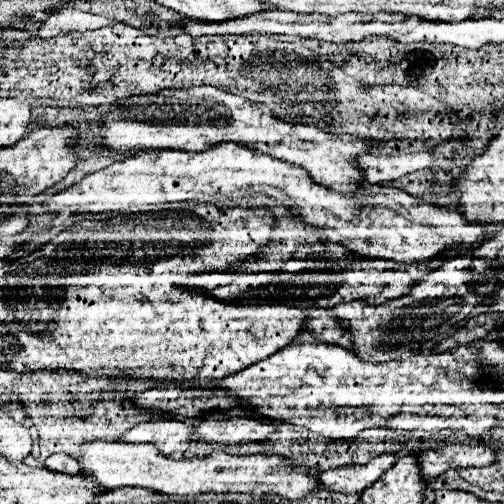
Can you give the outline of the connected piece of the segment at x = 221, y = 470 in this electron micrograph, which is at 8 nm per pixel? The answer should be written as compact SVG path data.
M92 442L82 446L82 472L92 474L98 484L108 490L120 486L142 486L154 492L172 496L202 496L242 492L248 496L278 494L286 500L296 500L314 492L320 484L312 472L298 472L288 460L276 456L228 456L214 452L206 458L168 458L152 444L120 444L120 442Z

